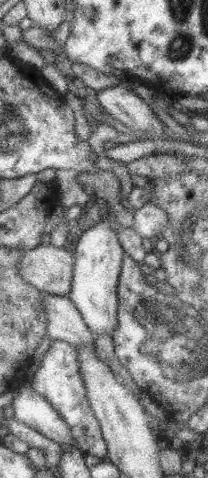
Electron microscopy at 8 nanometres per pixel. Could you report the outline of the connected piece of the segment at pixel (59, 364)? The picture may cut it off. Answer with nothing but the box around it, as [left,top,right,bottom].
[30,340,106,458]

